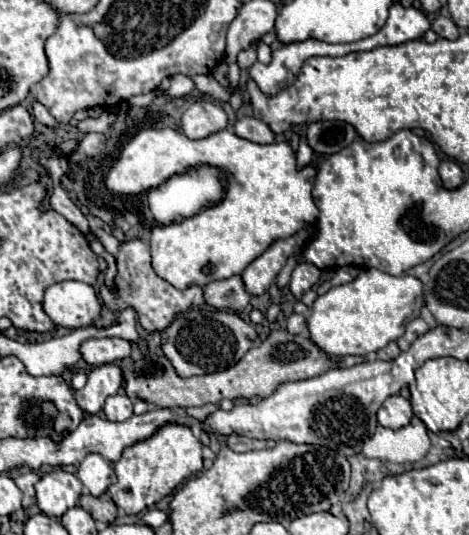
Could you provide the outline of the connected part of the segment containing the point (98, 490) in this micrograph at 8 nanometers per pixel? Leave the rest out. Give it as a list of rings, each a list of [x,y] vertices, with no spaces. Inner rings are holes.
[[[94,453],[84,457],[84,461],[78,465],[76,475],[84,483],[88,493],[94,497],[100,497],[102,493],[106,493],[106,489],[116,481],[112,465]]]

